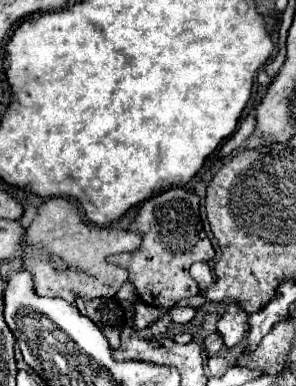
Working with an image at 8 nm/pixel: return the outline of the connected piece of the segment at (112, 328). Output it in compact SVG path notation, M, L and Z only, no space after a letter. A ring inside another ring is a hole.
M96 298L92 302L76 300L76 308L92 322L96 322L98 328L102 328L102 334L106 336L110 348L116 348L120 344L120 332L126 322L126 316L116 298L108 298L108 300Z

